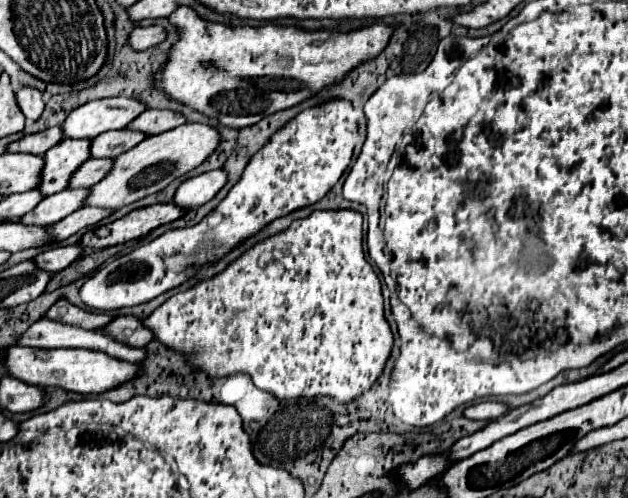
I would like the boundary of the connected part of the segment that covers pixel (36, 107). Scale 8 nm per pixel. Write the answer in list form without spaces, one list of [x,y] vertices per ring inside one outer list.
[[[18,86],[16,98],[18,98],[20,110],[24,112],[24,116],[26,116],[28,120],[40,118],[42,110],[44,110],[44,94],[42,94],[38,88],[32,88],[32,86]]]

